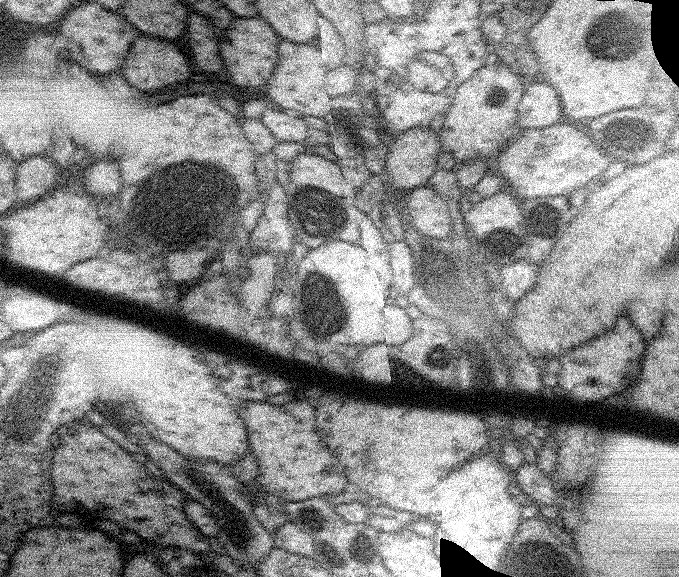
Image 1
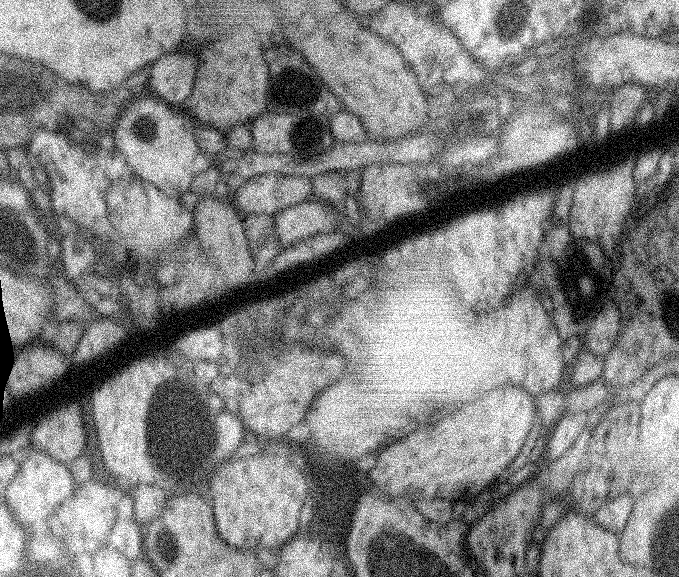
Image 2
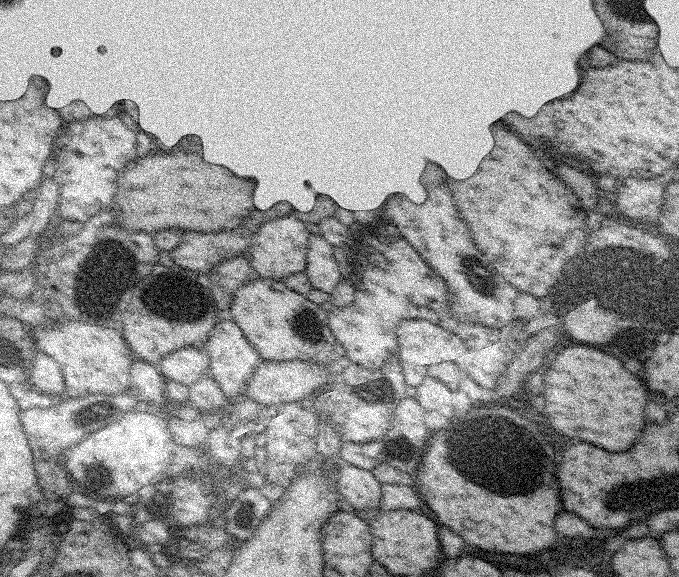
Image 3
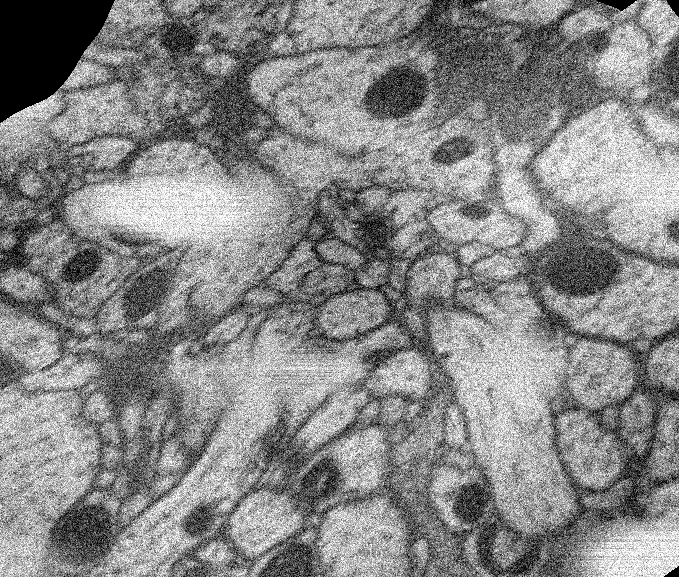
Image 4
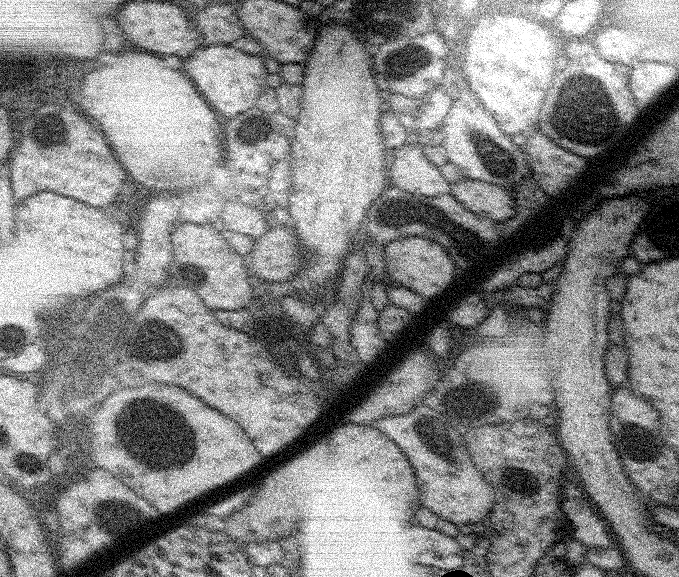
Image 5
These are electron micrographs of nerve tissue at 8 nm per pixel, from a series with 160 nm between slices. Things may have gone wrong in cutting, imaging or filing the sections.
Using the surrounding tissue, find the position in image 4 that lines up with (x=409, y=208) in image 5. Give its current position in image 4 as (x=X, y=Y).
(x=388, y=350)

